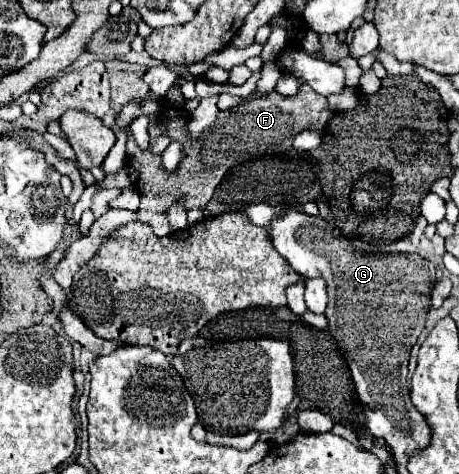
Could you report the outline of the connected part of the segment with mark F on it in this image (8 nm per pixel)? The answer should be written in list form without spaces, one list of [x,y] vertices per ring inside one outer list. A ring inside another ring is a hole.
[[[301,85],[301,91],[297,95],[283,97],[277,91],[271,91],[267,97],[253,99],[245,105],[233,107],[229,111],[221,111],[221,115],[215,119],[213,125],[209,125],[199,139],[191,139],[187,129],[187,117],[181,109],[165,107],[163,113],[159,113],[157,119],[149,125],[149,149],[141,149],[135,143],[135,137],[125,125],[121,131],[127,135],[127,165],[139,173],[135,187],[141,195],[141,207],[137,221],[149,225],[155,235],[169,235],[175,231],[175,227],[167,221],[167,211],[173,203],[181,201],[183,209],[203,209],[207,201],[211,199],[215,187],[221,183],[225,173],[231,167],[237,167],[249,159],[265,157],[269,153],[281,153],[281,149],[289,149],[293,143],[293,137],[301,133],[311,121],[319,119],[321,111],[328,108],[327,98],[319,95],[309,85]],[[167,135],[171,141],[183,141],[183,155],[173,173],[163,173],[161,155],[153,155],[151,147],[155,145],[155,139]]]

